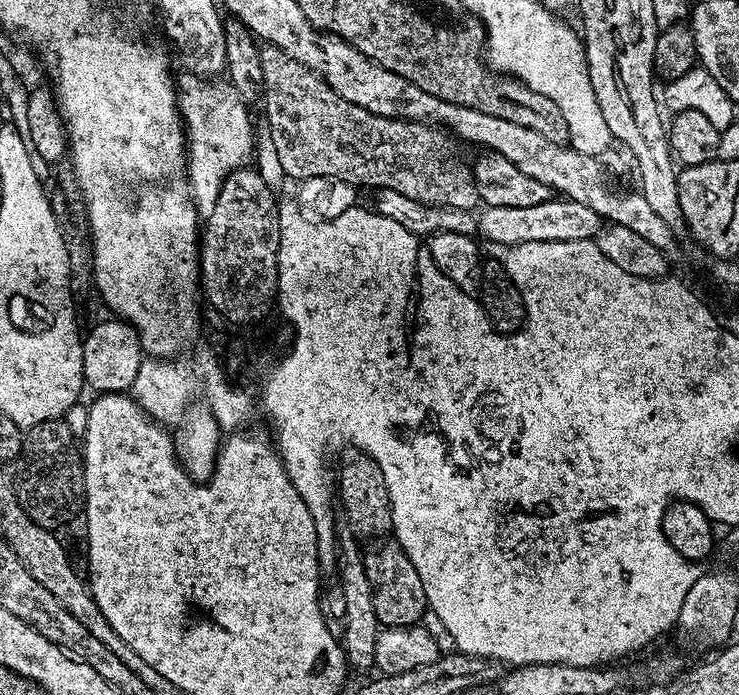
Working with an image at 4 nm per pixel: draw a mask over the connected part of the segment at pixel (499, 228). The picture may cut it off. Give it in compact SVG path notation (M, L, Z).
M553 198L542 202L539 206L494 206L485 207L484 213L478 216L478 232L482 237L493 240L496 244L511 246L522 242L578 242L590 240L600 234L602 218L590 206L582 206L582 202L574 202L567 198Z

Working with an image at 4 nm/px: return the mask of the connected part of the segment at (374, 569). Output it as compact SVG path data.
M381 538L367 545L363 563L372 587L373 612L377 615L378 624L386 628L417 627L429 607L422 578L418 578L418 570L414 570L414 562L410 562L406 550L402 550L395 538Z

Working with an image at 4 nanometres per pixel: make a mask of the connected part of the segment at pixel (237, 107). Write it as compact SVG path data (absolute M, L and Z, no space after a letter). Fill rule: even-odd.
M184 70L175 77L174 83L176 86L176 101L180 107L180 116L184 120L184 130L186 133L186 180L187 183L192 183L192 188L190 187L190 195L197 207L200 210L211 209L212 204L218 198L220 193L220 187L223 186L225 178L227 178L234 170L243 168L245 166L251 165L252 161L252 120L248 117L248 112L250 112L249 105L245 104L242 97L236 93L235 89L229 86L227 83L216 84L220 82L213 82L211 79L196 76L194 73Z

